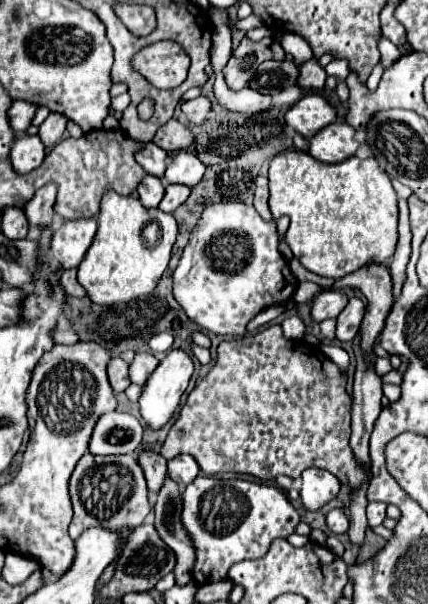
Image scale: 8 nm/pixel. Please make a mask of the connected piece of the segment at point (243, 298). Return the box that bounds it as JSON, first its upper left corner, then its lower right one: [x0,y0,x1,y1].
[172,203,298,337]

